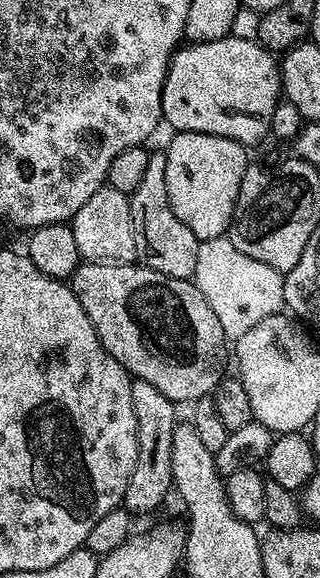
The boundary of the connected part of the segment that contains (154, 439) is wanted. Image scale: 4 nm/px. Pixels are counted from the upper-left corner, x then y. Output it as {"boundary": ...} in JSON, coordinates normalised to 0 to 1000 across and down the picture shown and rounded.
{"boundary":[[[422,656],[409,661],[416,718],[428,725],[428,801],[391,843],[381,879],[413,891],[472,888],[538,851],[534,796],[541,794],[541,746],[553,734],[550,696],[531,694],[478,663]]]}

